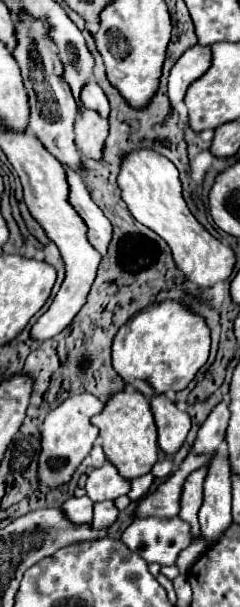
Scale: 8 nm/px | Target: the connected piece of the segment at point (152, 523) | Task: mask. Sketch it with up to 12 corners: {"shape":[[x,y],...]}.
{"shape":[[179,517],[135,519],[123,543],[147,563],[175,565],[191,541]]}

